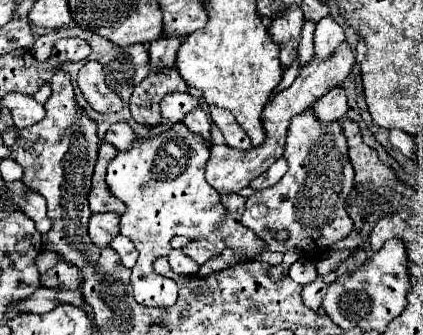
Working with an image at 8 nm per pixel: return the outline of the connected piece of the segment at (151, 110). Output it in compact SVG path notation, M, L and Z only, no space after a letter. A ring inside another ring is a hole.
M169 70L165 74L151 72L147 80L143 80L129 98L129 110L135 122L143 126L157 126L161 124L159 114L159 102L169 92L183 92L189 90L189 86L183 82L177 70Z

